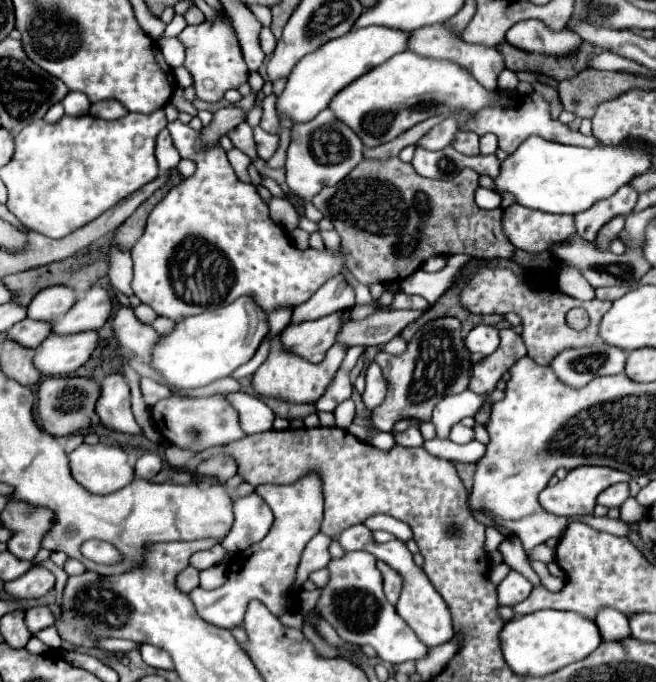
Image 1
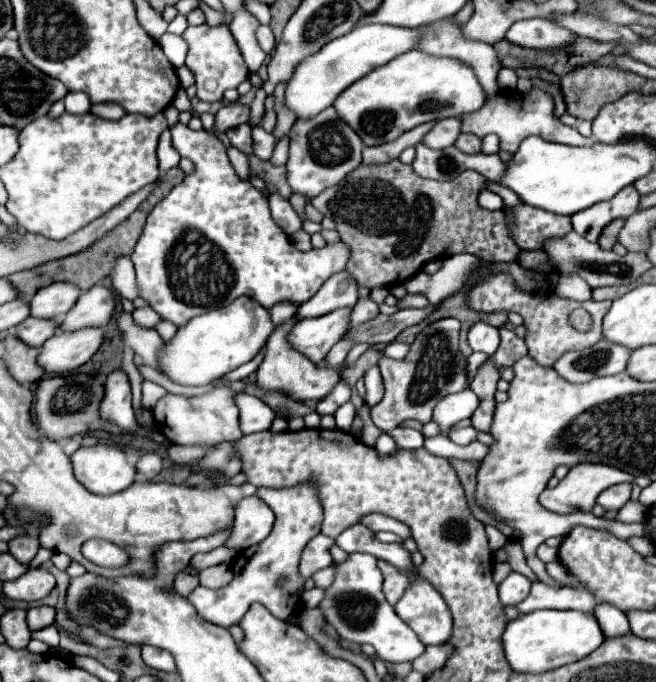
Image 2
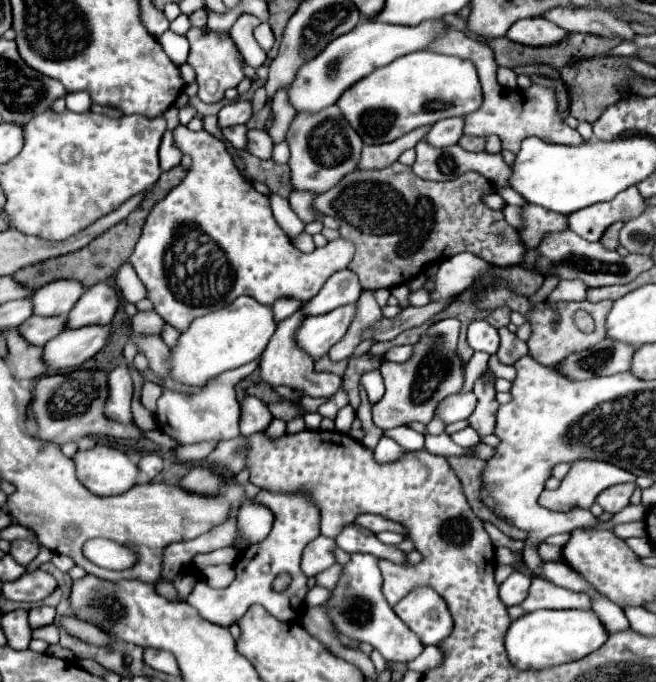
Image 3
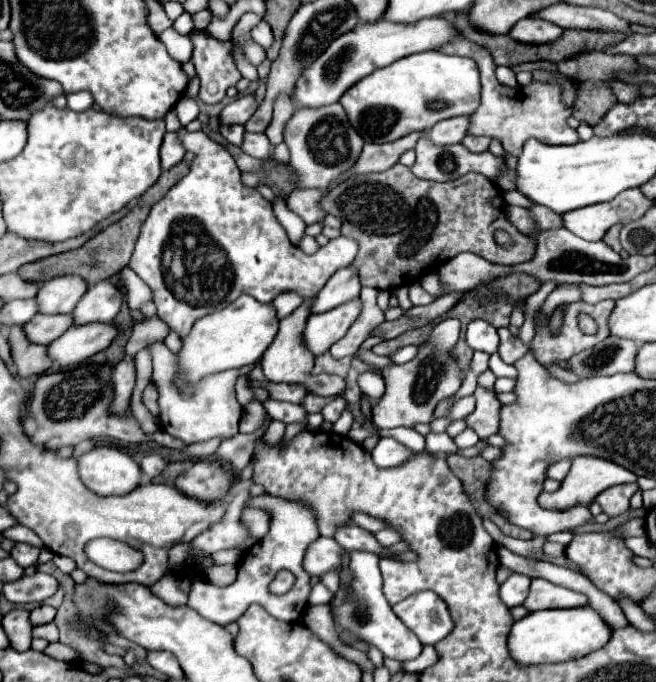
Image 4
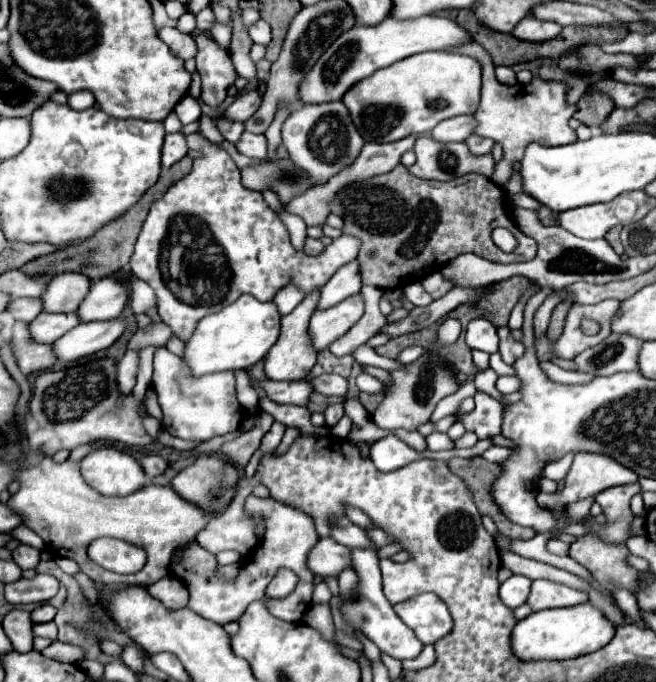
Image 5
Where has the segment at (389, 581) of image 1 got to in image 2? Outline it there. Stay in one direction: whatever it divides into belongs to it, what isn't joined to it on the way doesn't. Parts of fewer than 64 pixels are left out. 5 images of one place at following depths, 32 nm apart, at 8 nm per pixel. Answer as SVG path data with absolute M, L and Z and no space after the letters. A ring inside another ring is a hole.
M378 562L378 568L382 570L382 576L384 576L386 600L390 604L396 604L408 586L408 576L404 576L400 570L392 568L388 562Z

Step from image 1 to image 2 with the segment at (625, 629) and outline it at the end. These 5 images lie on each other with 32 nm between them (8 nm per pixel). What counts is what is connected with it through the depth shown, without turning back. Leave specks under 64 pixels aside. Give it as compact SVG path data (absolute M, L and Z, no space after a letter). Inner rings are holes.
M600 604L596 608L596 620L600 624L600 628L604 630L606 638L612 638L612 636L624 636L630 632L630 626L628 626L628 618L622 610L618 610L616 606L610 606L610 604Z

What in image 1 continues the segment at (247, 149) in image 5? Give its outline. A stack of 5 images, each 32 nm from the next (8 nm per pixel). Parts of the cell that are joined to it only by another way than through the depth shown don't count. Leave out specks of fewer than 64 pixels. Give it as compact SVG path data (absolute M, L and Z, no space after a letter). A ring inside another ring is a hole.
M254 128L254 140L256 140L256 146L258 146L258 156L260 156L262 160L268 160L268 158L276 152L278 142L280 142L278 136L268 134L268 132L264 132L262 128Z

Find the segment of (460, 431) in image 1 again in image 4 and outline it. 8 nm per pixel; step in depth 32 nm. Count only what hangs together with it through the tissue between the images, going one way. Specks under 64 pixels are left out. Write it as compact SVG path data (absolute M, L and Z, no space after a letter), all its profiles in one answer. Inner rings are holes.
M466 428L464 432L460 432L456 438L454 438L454 442L458 444L458 448L470 448L470 446L474 446L474 444L478 444L478 436L476 436L476 432L472 432L470 428Z

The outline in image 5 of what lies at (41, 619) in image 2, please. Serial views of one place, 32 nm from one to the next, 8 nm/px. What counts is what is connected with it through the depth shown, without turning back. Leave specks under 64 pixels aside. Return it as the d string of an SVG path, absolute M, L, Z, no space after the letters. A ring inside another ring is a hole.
M42 604L42 606L38 606L38 608L32 612L30 618L32 618L34 624L42 624L42 622L54 620L54 616L56 616L56 608L50 606L50 604Z

